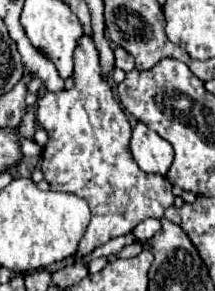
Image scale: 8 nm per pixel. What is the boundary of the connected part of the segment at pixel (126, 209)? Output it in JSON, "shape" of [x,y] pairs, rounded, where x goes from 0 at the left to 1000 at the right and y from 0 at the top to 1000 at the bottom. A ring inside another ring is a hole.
{"shape":[[[381,120],[363,134],[353,175],[344,175],[344,278],[353,292],[326,313],[279,313],[279,320],[214,320],[177,340],[167,395],[195,436],[223,450],[233,485],[205,505],[195,533],[195,588],[205,615],[233,629],[242,656],[307,656],[344,663],[381,684],[400,684],[419,725],[428,725],[428,759],[409,773],[409,814],[391,808],[363,849],[363,876],[409,876],[447,849],[484,842],[493,828],[605,801],[651,759],[688,746],[744,753],[763,725],[809,698],[800,670],[800,629],[726,595],[679,595],[660,588],[623,540],[605,533],[595,485],[605,485],[605,423],[549,361],[549,347],[521,326],[521,306],[502,278],[474,271],[474,251],[456,244],[456,175],[419,120]]]}

